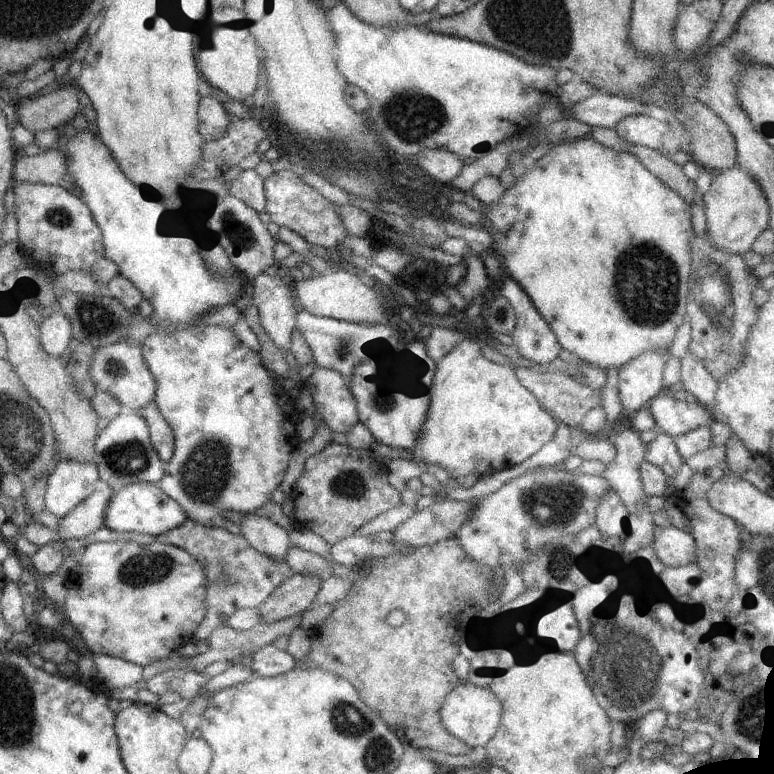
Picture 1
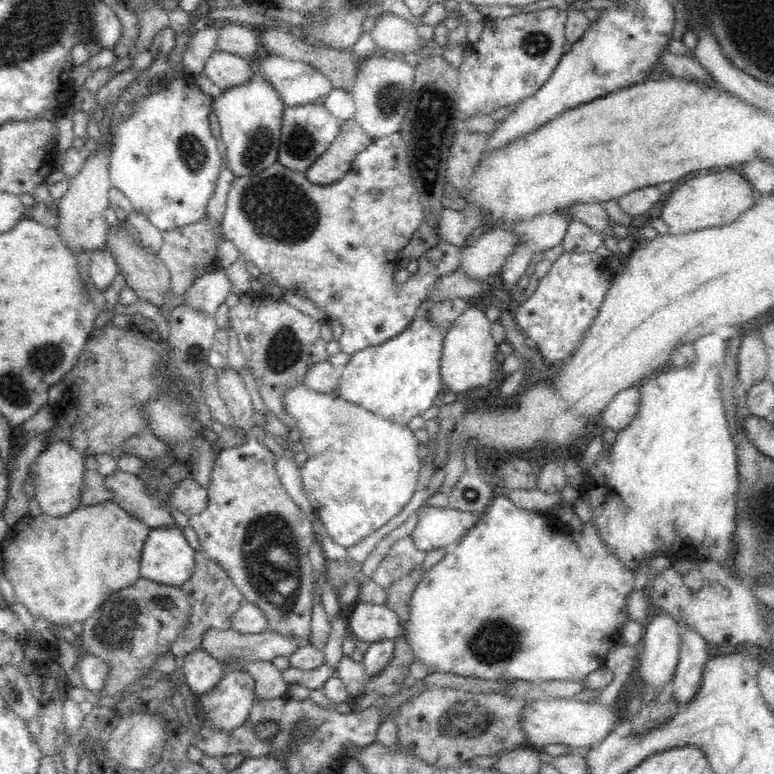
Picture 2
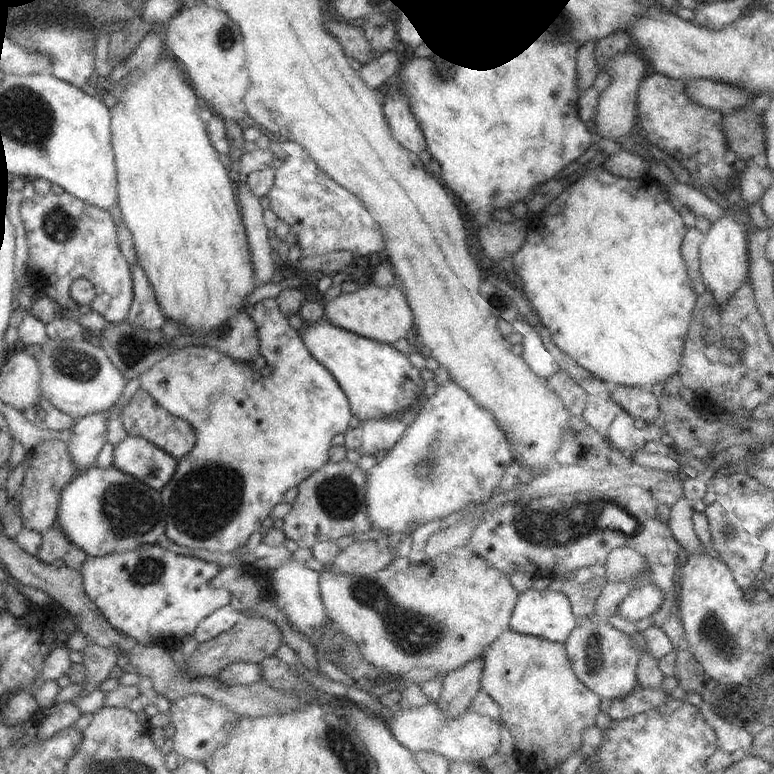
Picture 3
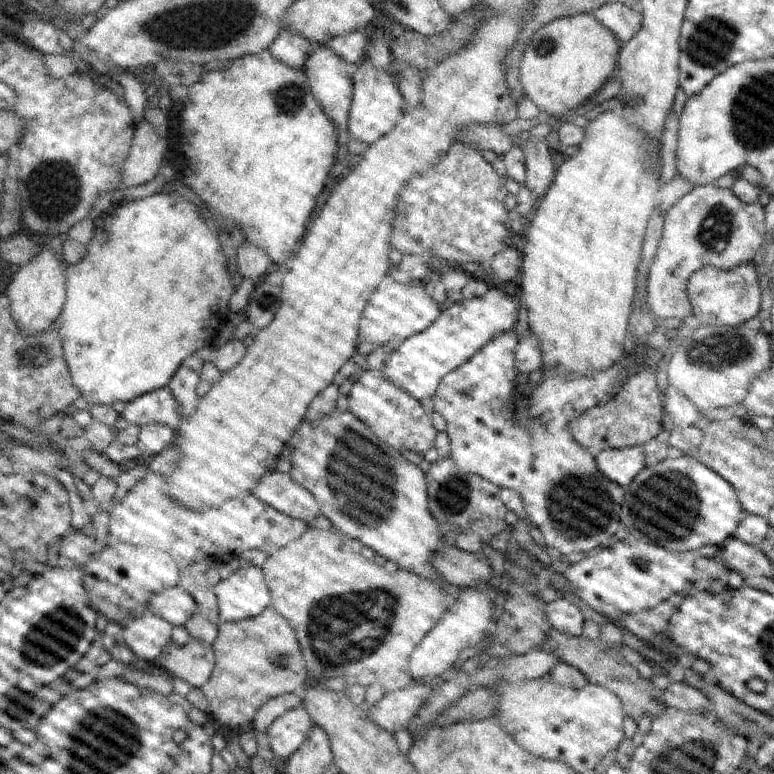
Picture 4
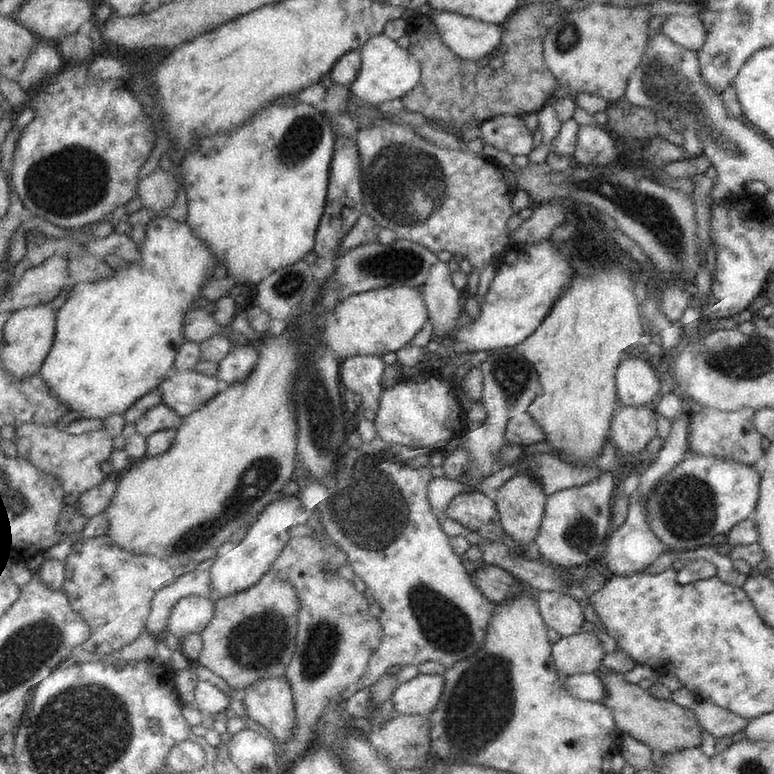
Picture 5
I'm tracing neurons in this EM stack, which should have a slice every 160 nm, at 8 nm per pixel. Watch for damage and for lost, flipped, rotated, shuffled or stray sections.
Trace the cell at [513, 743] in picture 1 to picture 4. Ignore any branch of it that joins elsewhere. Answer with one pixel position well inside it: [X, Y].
[259, 658]

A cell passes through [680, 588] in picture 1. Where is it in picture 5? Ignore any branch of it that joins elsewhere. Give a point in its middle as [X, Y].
[190, 617]

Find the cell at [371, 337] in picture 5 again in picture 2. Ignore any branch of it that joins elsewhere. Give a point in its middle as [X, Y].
[468, 355]

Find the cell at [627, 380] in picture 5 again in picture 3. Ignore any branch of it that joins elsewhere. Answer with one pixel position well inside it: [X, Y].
[88, 437]

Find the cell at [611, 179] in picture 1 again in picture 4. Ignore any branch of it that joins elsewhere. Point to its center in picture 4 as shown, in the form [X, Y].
[155, 288]

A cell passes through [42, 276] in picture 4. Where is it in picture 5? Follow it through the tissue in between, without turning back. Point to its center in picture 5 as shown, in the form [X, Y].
[29, 333]

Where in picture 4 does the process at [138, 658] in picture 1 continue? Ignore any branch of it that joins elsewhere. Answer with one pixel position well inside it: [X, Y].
[631, 577]

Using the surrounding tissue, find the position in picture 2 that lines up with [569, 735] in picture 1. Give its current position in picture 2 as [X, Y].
[50, 589]

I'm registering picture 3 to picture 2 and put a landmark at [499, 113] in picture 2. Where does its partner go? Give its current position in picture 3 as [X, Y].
[126, 264]

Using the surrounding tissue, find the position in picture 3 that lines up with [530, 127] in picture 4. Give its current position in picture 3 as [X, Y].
[249, 132]

